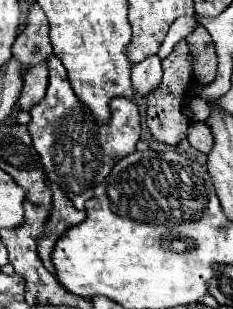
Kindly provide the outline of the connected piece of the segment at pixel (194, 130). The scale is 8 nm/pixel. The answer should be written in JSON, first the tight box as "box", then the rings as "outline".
{"box":[188,123,214,153],"outline":[[[190,123],[188,125],[188,141],[194,149],[198,149],[202,153],[208,153],[212,149],[214,137],[212,137],[206,123]]]}

